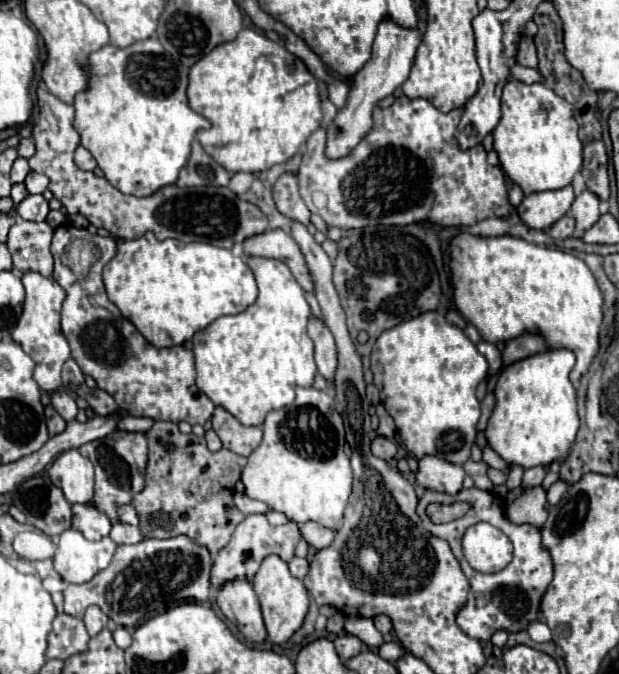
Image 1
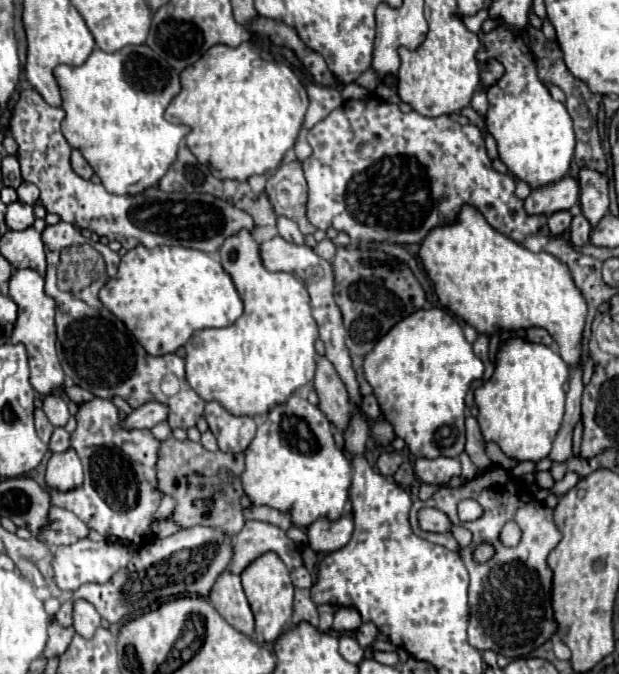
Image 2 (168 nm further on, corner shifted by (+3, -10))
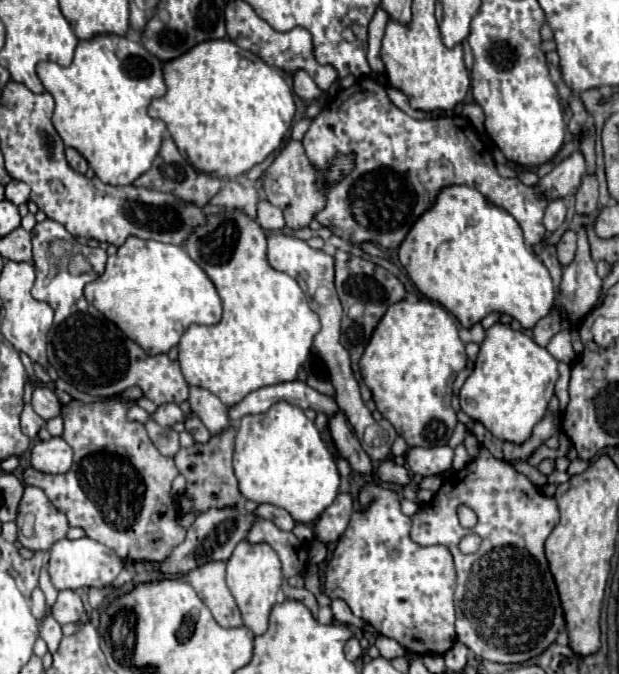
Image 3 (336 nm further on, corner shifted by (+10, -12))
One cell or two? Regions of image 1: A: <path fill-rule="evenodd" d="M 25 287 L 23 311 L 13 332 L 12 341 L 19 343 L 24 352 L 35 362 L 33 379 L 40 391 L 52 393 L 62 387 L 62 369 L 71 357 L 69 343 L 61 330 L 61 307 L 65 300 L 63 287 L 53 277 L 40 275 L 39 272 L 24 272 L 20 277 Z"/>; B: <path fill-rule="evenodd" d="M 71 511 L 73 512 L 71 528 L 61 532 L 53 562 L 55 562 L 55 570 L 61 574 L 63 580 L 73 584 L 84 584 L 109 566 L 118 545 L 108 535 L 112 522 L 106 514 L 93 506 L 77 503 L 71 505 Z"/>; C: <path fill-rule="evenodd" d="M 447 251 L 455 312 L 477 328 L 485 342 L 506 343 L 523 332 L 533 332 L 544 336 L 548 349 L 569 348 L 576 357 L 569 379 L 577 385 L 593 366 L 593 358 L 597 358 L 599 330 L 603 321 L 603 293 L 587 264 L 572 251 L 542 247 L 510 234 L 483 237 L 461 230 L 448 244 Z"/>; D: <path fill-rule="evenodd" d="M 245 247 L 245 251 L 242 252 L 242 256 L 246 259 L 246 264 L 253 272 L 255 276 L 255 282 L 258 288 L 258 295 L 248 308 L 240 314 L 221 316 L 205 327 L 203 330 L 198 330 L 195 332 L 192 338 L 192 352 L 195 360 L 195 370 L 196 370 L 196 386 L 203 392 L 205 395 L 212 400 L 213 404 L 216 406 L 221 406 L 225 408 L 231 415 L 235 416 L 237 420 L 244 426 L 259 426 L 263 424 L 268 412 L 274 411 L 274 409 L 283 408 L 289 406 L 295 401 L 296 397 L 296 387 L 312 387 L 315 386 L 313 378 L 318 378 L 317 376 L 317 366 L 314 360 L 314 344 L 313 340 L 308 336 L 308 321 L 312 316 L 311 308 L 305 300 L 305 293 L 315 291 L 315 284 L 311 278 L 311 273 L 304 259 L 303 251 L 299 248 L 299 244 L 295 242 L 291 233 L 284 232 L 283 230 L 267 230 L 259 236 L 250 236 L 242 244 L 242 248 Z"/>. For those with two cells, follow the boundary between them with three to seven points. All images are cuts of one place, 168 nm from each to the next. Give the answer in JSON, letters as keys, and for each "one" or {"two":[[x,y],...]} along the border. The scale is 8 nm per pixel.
{"A":"one","B":{"two":[[71,527],[78,529],[86,537],[93,540],[107,535]]},"C":"one","D":{"two":[[245,258],[248,255],[256,255],[280,259],[290,269],[292,276],[304,293]]}}

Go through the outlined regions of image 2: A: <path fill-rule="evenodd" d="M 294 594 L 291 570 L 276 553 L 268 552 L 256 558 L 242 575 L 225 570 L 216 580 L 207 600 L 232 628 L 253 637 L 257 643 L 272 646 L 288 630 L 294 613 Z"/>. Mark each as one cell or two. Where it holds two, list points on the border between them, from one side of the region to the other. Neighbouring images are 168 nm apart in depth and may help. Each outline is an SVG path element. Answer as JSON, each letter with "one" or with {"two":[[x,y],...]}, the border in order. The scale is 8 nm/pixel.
{"A":{"two":[[241,575],[241,586],[254,619],[253,636]]}}

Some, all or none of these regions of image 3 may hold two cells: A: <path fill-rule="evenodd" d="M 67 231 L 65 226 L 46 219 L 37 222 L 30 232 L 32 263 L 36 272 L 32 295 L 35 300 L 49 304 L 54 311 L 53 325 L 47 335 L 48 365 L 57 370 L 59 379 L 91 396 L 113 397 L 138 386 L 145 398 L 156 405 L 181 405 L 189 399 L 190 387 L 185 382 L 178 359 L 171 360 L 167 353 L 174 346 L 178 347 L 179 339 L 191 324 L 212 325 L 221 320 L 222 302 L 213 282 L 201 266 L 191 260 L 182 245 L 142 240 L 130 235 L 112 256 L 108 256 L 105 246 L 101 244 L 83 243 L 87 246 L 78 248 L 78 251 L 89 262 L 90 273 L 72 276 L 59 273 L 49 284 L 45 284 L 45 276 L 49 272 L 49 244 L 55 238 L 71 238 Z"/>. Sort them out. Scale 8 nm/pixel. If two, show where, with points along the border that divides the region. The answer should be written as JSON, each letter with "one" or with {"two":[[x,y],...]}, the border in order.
{"A":{"two":[[108,256],[104,269],[82,289],[84,297],[145,352],[150,355],[166,353]]}}

